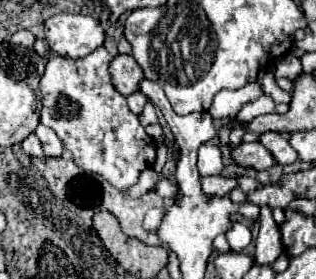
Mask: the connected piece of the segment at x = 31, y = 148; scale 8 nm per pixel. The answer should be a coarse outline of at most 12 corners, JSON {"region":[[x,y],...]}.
{"region":[[35,134],[23,140],[25,154],[45,160],[41,142]]}

